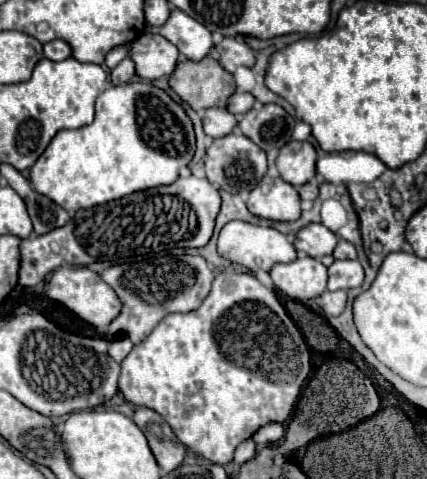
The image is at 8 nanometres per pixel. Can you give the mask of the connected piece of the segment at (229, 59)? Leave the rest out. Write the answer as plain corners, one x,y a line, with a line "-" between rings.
224,38
214,48
220,54
220,64
228,72
234,72
238,66
252,66
254,64
254,54
246,42
240,42
236,38

